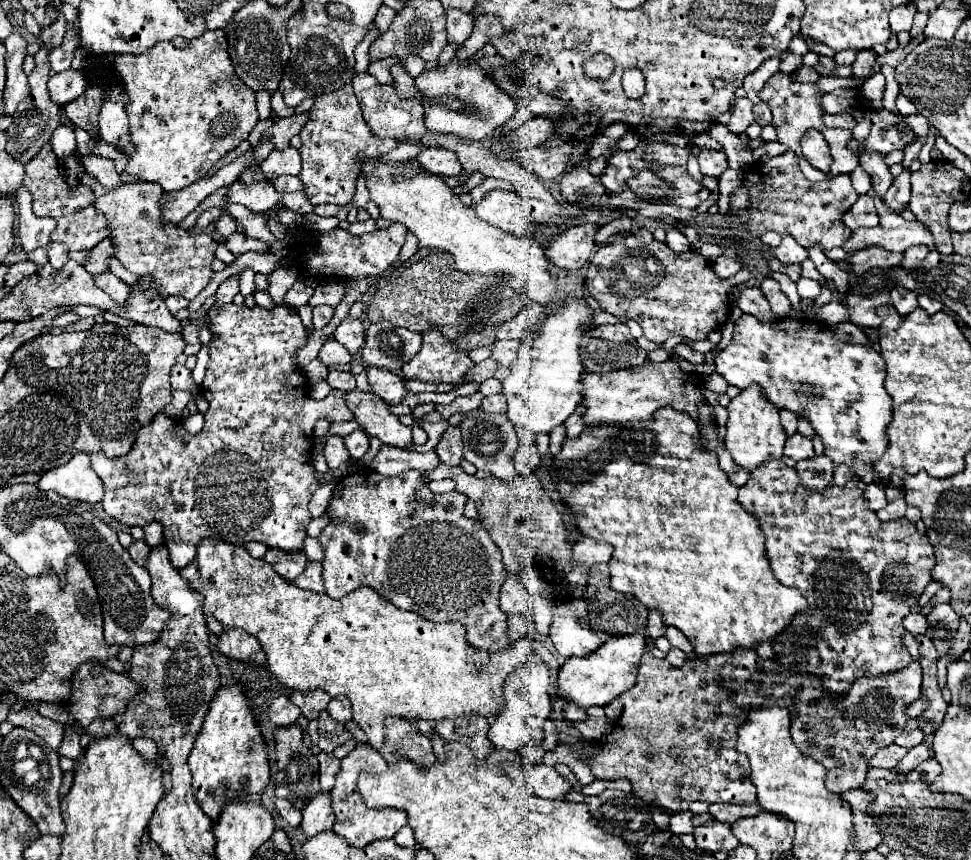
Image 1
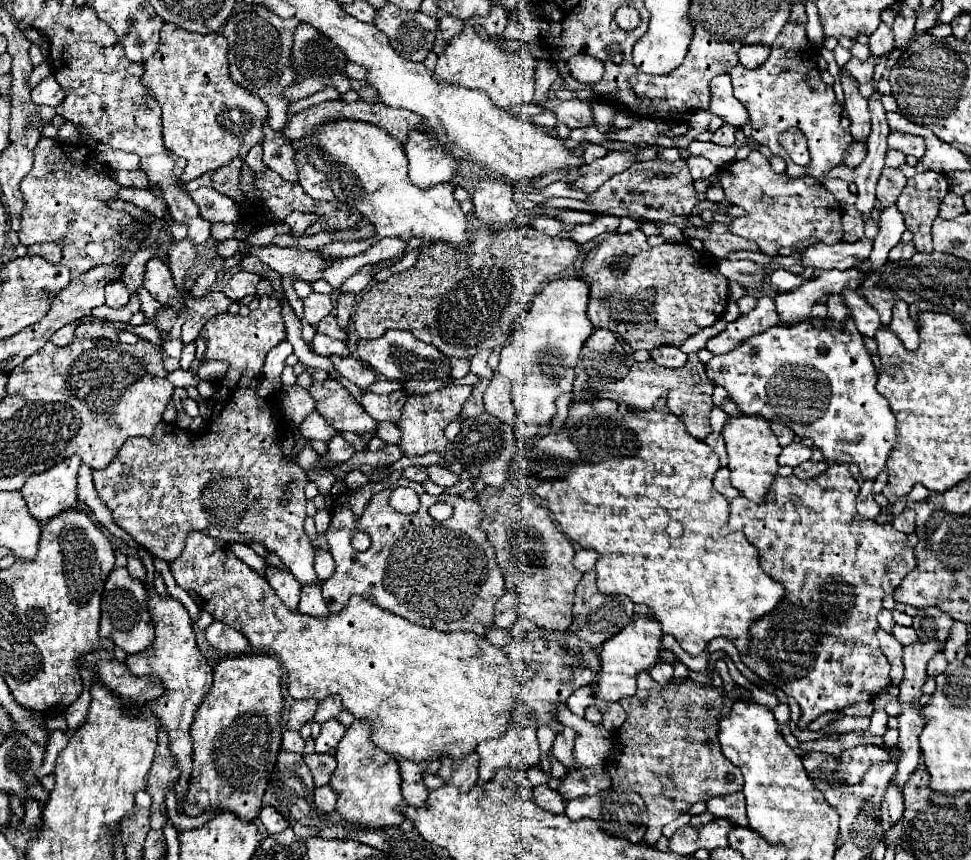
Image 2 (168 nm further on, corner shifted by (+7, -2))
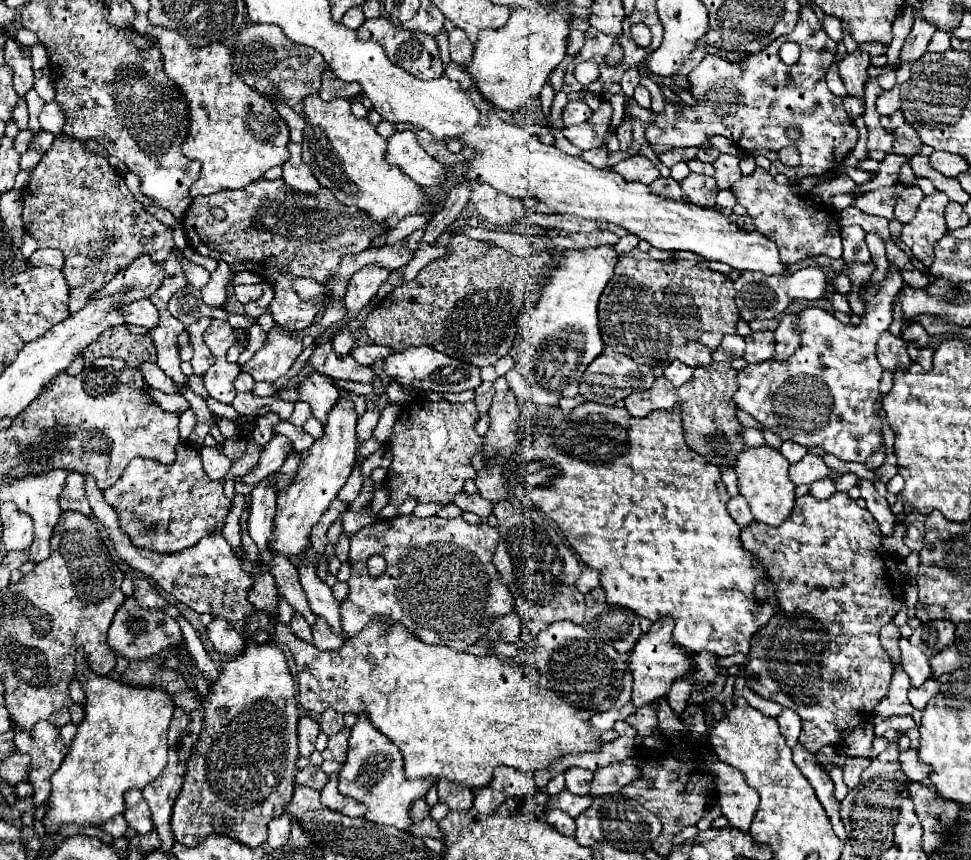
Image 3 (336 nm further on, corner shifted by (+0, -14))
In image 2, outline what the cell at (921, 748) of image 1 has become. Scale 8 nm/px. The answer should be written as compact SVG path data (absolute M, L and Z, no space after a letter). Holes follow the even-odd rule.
M895 782L889 784L889 790L883 800L883 816L881 816L881 826L887 832L891 826L895 826L903 816L903 798L895 788Z

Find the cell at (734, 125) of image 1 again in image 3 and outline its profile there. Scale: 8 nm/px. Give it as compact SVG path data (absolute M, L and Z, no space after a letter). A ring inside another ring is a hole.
M720 154L718 160L714 160L714 168L716 168L714 178L720 188L732 188L732 184L742 176L738 156L734 154Z

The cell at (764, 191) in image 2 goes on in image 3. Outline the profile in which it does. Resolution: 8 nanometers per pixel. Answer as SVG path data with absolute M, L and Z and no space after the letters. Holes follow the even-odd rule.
M756 168L750 176L742 176L734 186L732 194L738 204L746 208L758 232L764 232L780 250L782 264L794 264L808 256L824 254L830 258L842 258L842 236L838 224L838 212L832 206L816 204L810 198L794 194L788 186L776 184L770 172Z

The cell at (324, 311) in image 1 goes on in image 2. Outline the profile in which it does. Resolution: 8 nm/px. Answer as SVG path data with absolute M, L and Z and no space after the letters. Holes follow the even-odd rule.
M333 314L325 316L325 318L319 322L319 332L327 334L327 336L331 336L331 338L337 338L337 340L345 340L345 342L349 342L347 332L337 324L337 320L335 320Z

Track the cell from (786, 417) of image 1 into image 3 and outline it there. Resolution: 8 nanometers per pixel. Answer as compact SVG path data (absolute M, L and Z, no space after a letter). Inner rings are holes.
M790 440L782 442L780 452L782 452L782 456L784 456L790 464L794 464L794 462L802 460L802 456L804 456L804 454L808 454L808 450L806 450L804 446L800 446L800 444L796 444L796 442L790 442Z

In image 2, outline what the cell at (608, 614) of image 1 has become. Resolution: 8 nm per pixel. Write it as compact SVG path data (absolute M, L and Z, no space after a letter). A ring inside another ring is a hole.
M589 570L583 574L579 588L575 592L573 624L571 624L571 630L577 636L581 636L591 646L601 646L605 640L621 632L631 622L631 618L633 618L633 602L627 596L619 596L617 600L613 596L605 596L595 586L595 570Z

